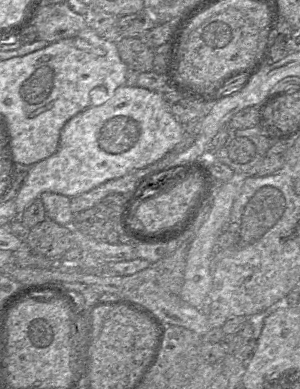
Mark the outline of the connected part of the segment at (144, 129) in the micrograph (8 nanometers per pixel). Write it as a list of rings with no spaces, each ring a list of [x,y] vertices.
[[[122,85],[103,105],[90,107],[66,122],[60,133],[57,151],[29,167],[16,197],[19,218],[26,207],[44,192],[53,192],[73,198],[99,185],[120,178],[133,170],[143,169],[164,158],[182,140],[184,126],[172,114],[161,94],[138,86]]]

